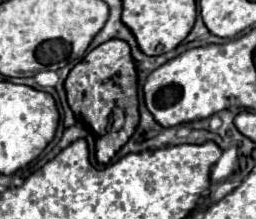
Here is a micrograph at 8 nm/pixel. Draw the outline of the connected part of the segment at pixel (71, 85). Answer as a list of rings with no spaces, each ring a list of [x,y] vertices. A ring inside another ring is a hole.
[[[112,39],[92,49],[66,77],[68,105],[82,125],[88,125],[96,135],[96,161],[108,165],[112,157],[128,143],[138,125],[138,89],[136,65],[126,41]]]

